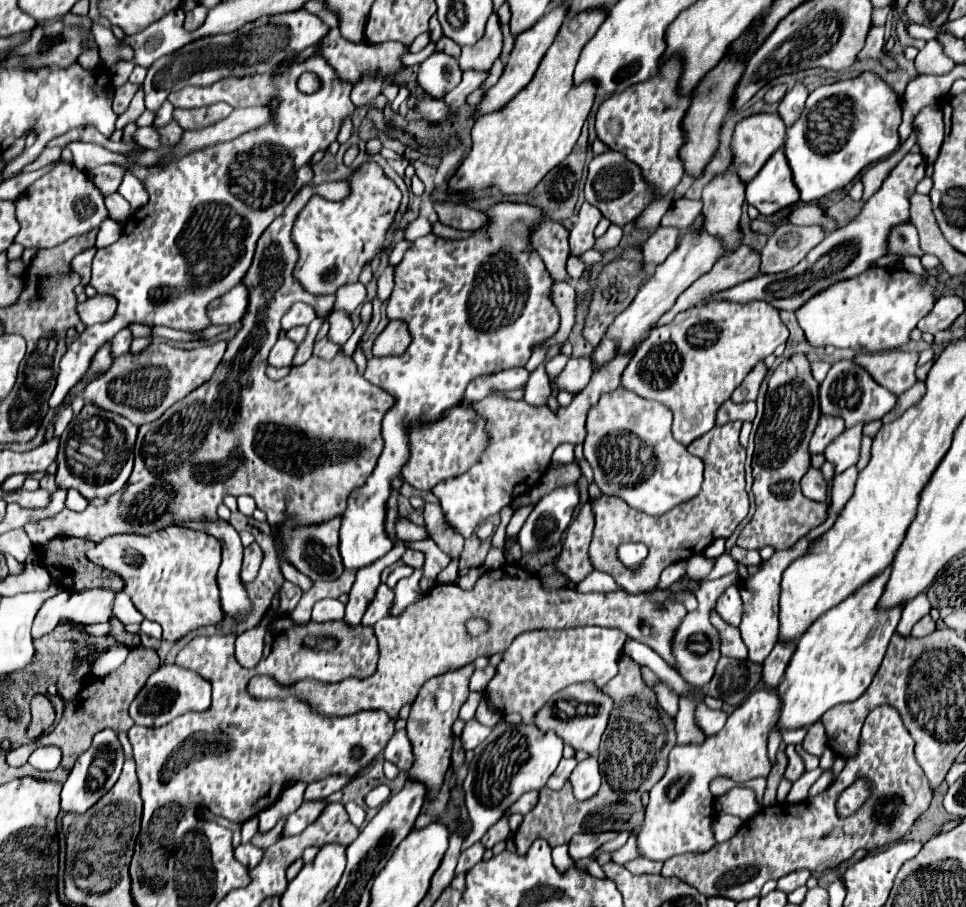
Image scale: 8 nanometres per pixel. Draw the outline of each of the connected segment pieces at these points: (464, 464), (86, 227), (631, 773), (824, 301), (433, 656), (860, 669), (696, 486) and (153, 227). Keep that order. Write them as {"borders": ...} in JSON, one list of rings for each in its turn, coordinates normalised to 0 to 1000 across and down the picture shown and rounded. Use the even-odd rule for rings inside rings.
{"borders":[[[[484,448],[468,450],[458,463],[453,463],[453,467],[443,467],[437,472],[437,476],[433,476],[433,481],[429,481],[427,503],[416,518],[416,525],[424,536],[433,540],[447,540],[453,531],[474,525],[493,512],[503,490],[505,481],[501,474],[501,463],[495,461],[493,465],[493,454],[489,454]]],[[[60,181],[50,192],[39,196],[35,203],[29,205],[25,214],[17,221],[17,238],[21,245],[21,256],[17,267],[25,273],[54,273],[70,262],[83,260],[101,251],[106,243],[112,240],[108,218],[104,212],[93,203],[91,194],[83,190],[75,181]]],[[[644,723],[640,734],[640,745],[631,750],[627,759],[623,759],[623,763],[636,772],[636,783],[621,818],[621,822],[634,820],[634,829],[627,827],[623,838],[621,871],[611,882],[598,886],[590,873],[590,864],[586,864],[580,873],[563,869],[557,878],[557,886],[542,900],[538,913],[532,920],[534,937],[538,944],[547,939],[555,924],[563,924],[569,935],[576,935],[580,931],[588,931],[588,926],[600,917],[619,920],[634,915],[660,920],[667,904],[665,875],[671,873],[687,856],[692,829],[700,820],[700,807],[698,792],[685,783],[677,763],[665,750],[663,734],[650,723]]],[[[903,293],[892,304],[884,309],[874,309],[874,313],[863,313],[855,322],[836,331],[824,351],[841,381],[863,381],[882,384],[896,388],[928,386],[942,377],[942,366],[948,357],[967,340],[969,326],[963,311],[954,313],[950,302],[936,295],[909,295]]],[[[524,622],[516,628],[503,631],[495,639],[495,644],[484,653],[474,648],[472,644],[451,644],[433,664],[424,666],[414,679],[402,679],[400,684],[393,684],[393,688],[391,688],[393,728],[391,728],[389,741],[379,750],[358,748],[350,754],[333,754],[333,752],[319,750],[319,752],[308,752],[300,759],[292,759],[280,745],[265,745],[265,748],[261,748],[257,759],[259,759],[259,765],[263,765],[267,770],[308,767],[313,772],[319,772],[329,785],[335,785],[340,789],[344,789],[344,787],[360,789],[360,787],[375,785],[375,783],[398,783],[400,787],[410,787],[418,776],[424,776],[429,772],[429,767],[433,765],[433,759],[437,759],[437,754],[441,750],[445,750],[449,745],[455,745],[464,739],[478,736],[478,734],[491,730],[495,723],[509,723],[513,719],[522,719],[530,710],[530,706],[534,701],[538,701],[540,697],[547,697],[547,695],[582,695],[582,692],[598,692],[598,690],[640,692],[648,701],[673,712],[694,736],[700,739],[702,734],[700,734],[700,725],[696,721],[696,706],[698,706],[698,699],[700,699],[704,686],[708,684],[708,679],[710,679],[710,673],[706,670],[706,666],[689,666],[689,670],[681,670],[681,666],[671,662],[667,655],[650,655],[650,653],[600,655],[592,648],[565,653],[559,646],[559,642],[553,633],[540,628],[538,624]],[[487,681],[501,681],[507,692],[497,701],[487,701],[484,695],[482,695],[482,686]]],[[[921,624],[890,646],[867,668],[853,675],[828,701],[826,714],[812,741],[810,754],[805,756],[810,789],[803,800],[807,805],[839,800],[849,794],[855,783],[865,776],[886,772],[901,756],[934,679],[934,668],[909,670],[909,662],[919,637]]],[[[644,426],[638,428],[636,432],[625,434],[619,441],[619,445],[609,454],[609,465],[607,465],[609,479],[605,485],[605,505],[615,518],[615,531],[621,538],[621,542],[627,547],[640,547],[654,560],[660,560],[673,569],[683,569],[694,560],[714,551],[714,547],[723,545],[727,536],[729,512],[725,505],[716,503],[710,496],[710,492],[702,490],[696,483],[694,467],[696,467],[696,454],[683,443],[665,441],[660,434]]],[[[321,62],[315,68],[302,68],[298,75],[286,73],[273,82],[259,82],[251,86],[230,86],[224,93],[211,97],[188,97],[177,101],[174,110],[180,119],[207,119],[226,112],[234,112],[242,120],[261,117],[277,117],[282,121],[280,135],[263,141],[240,157],[232,157],[226,161],[211,163],[209,168],[201,168],[193,172],[193,176],[184,176],[184,181],[176,181],[176,185],[168,185],[168,190],[155,190],[155,198],[151,198],[149,207],[155,214],[155,223],[141,234],[135,236],[126,251],[126,260],[120,269],[104,273],[95,289],[95,309],[93,315],[104,324],[114,324],[122,331],[122,340],[116,353],[110,357],[89,362],[75,379],[70,379],[68,390],[62,399],[60,423],[52,437],[52,450],[58,452],[70,430],[91,410],[97,390],[114,377],[126,362],[135,357],[151,357],[151,359],[174,359],[190,366],[209,366],[217,359],[215,335],[255,304],[265,267],[269,258],[280,249],[280,245],[294,234],[300,221],[308,214],[313,205],[317,205],[325,190],[321,183],[323,172],[329,165],[340,165],[344,157],[348,157],[348,148],[356,128],[366,123],[366,115],[362,110],[364,93],[354,88],[350,79],[337,68],[335,62]],[[313,79],[329,82],[333,95],[325,104],[313,104],[306,95]]]]}

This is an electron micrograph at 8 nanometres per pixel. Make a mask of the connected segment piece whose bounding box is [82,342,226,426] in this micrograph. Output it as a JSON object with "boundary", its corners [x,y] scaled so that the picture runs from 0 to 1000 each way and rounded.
{"boundary":[[[157,377],[145,390],[124,393],[108,412],[95,419],[87,430],[87,441],[101,445],[106,452],[120,454],[137,467],[147,470],[164,463],[180,443],[195,437],[201,428],[219,417],[234,388],[234,377],[213,379],[201,386],[178,384],[170,377]]]}

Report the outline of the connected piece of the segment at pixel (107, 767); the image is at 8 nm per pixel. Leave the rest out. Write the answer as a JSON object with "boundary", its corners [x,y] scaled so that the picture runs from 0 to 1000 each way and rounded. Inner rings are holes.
{"boundary":[[[108,803],[97,809],[95,822],[83,831],[79,838],[70,860],[66,862],[64,869],[64,893],[66,895],[81,895],[87,897],[93,889],[97,889],[97,882],[104,882],[122,860],[128,842],[128,829],[122,818],[122,809],[116,803]]]}

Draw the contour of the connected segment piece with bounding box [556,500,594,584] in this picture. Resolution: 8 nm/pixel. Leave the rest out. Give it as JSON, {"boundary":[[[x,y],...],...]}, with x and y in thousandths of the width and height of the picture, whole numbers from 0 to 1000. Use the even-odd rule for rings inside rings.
{"boundary":[[[611,551],[600,560],[596,573],[588,580],[588,587],[582,595],[582,611],[576,620],[576,628],[588,635],[594,644],[602,642],[613,628],[613,620],[609,615],[609,602],[615,584],[615,564]]]}

